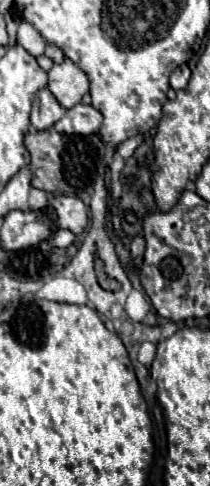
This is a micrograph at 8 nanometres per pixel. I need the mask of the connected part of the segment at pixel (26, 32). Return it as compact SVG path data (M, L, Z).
M28 20L20 22L20 28L18 28L18 42L20 42L32 56L44 54L46 40L40 36L40 32L36 32L36 28L32 28L32 24L28 24Z

